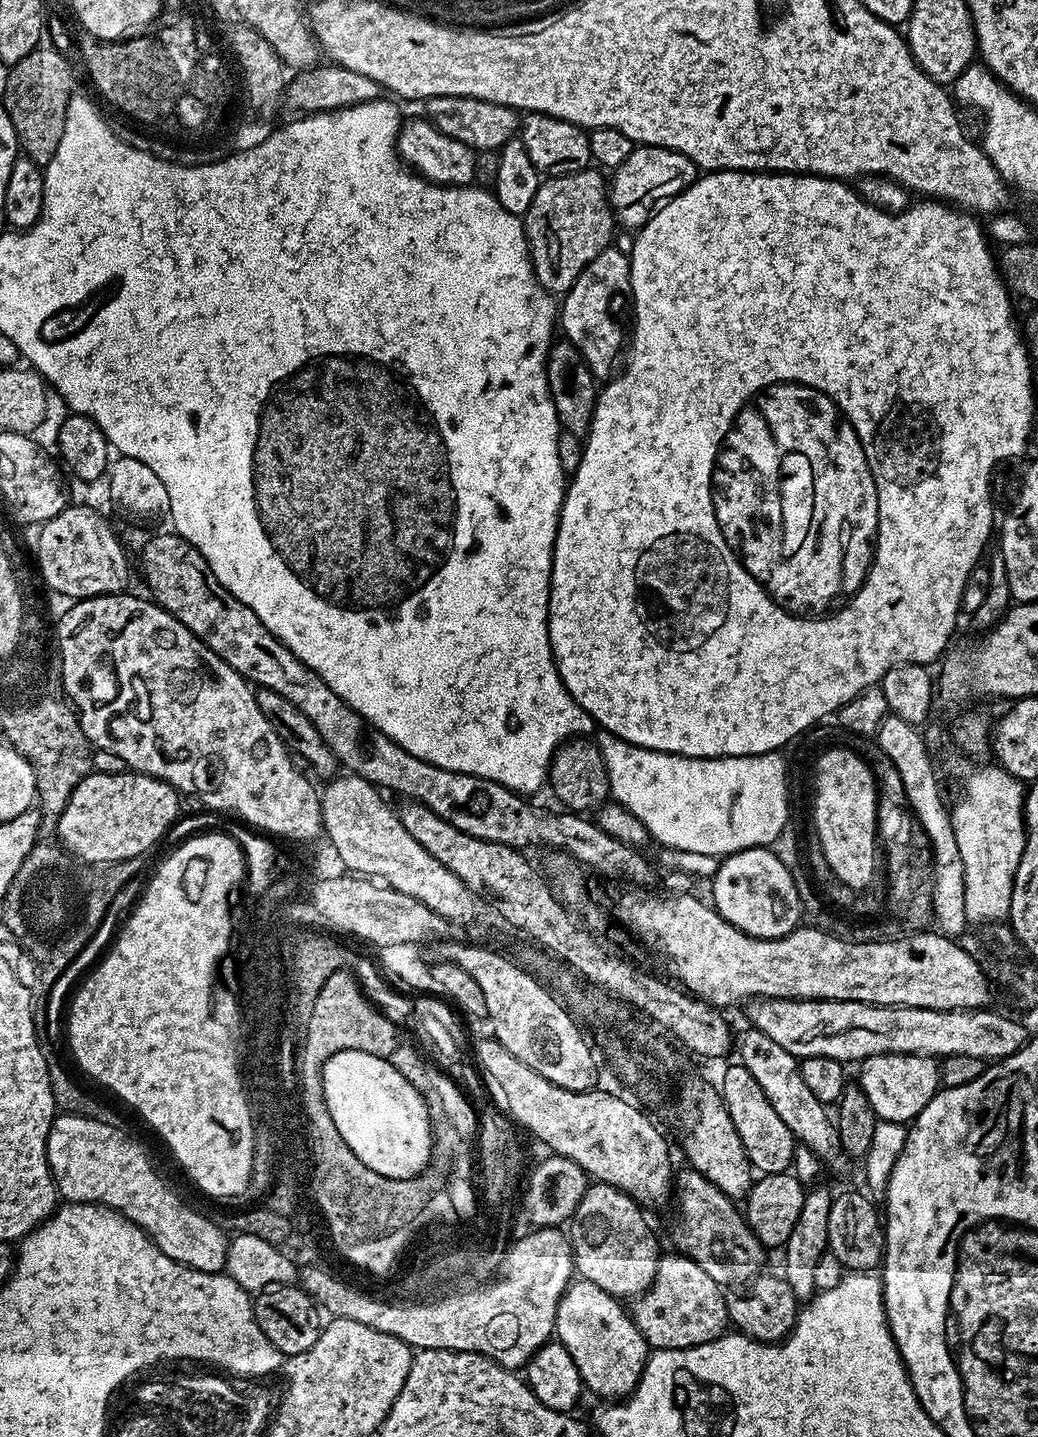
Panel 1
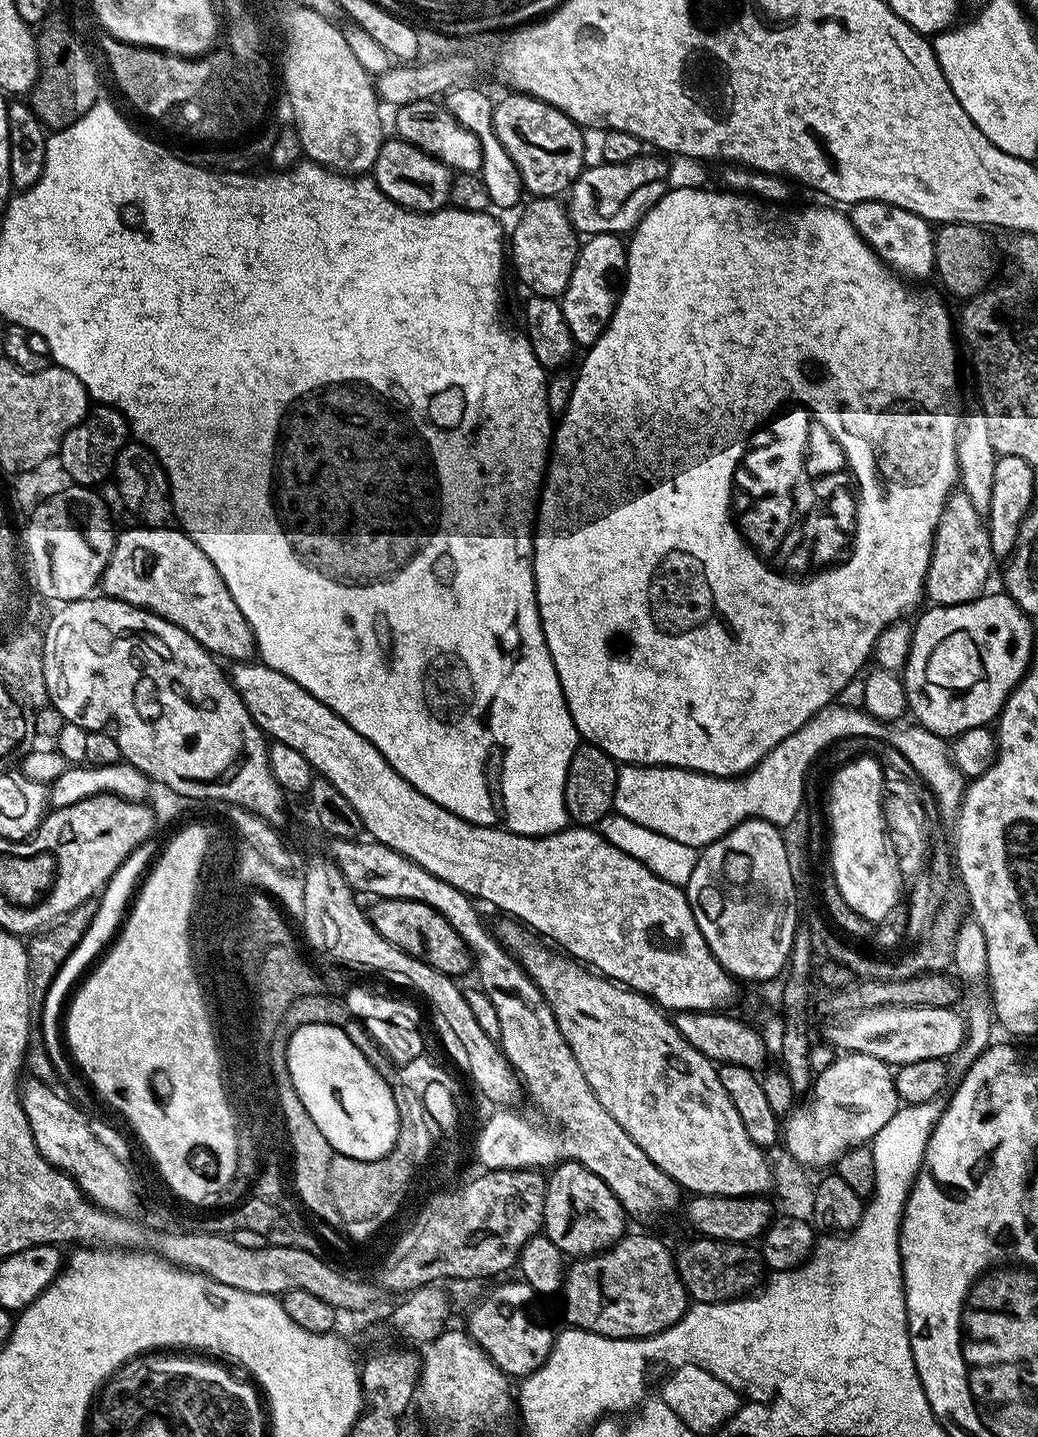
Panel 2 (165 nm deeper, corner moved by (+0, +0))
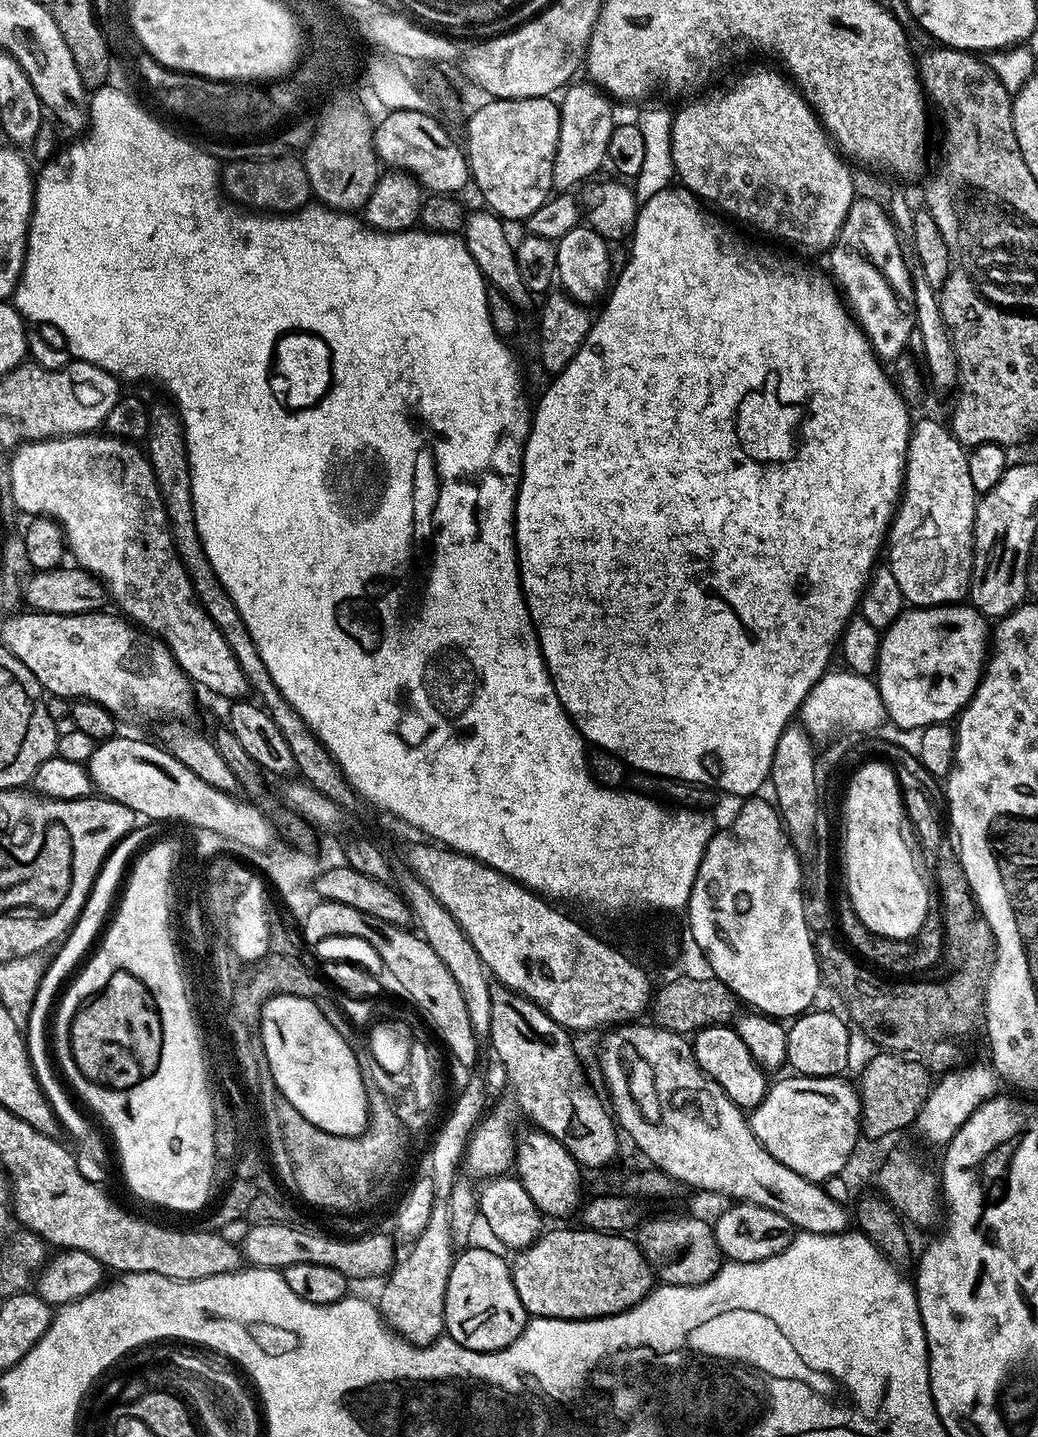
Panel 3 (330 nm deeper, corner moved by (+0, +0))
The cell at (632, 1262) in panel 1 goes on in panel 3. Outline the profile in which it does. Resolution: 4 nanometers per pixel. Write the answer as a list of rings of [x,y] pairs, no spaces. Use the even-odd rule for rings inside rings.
[[[539,1130],[531,1131],[525,1136],[521,1135],[516,1145],[515,1175],[522,1182],[526,1194],[534,1198],[534,1206],[538,1206],[538,1210],[545,1217],[568,1216],[572,1211],[573,1215],[582,1204],[582,1199],[580,1200],[581,1165],[577,1164],[576,1159],[568,1153],[566,1146],[562,1146],[562,1142]]]

